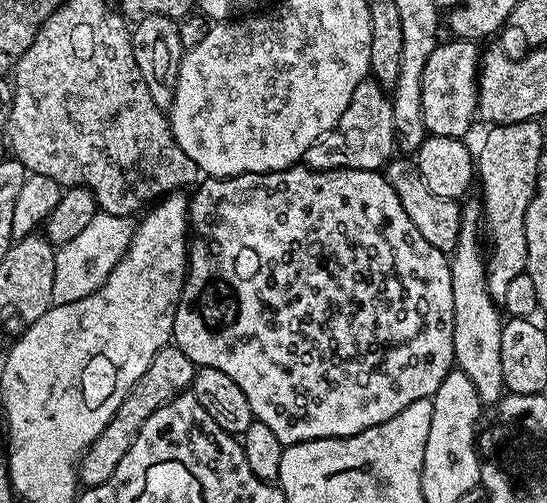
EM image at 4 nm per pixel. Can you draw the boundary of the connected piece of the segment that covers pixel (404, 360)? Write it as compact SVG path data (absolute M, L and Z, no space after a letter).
M294 166L278 172L248 172L224 178L205 178L202 181L202 184L194 190L193 196L191 192L188 197L189 230L191 233L191 239L187 244L189 262L185 270L185 285L175 310L172 343L179 350L183 350L183 354L187 354L187 358L191 358L194 366L223 370L223 374L227 374L227 378L233 379L235 386L239 386L239 390L243 390L243 394L247 394L247 402L251 402L254 417L267 426L271 426L271 431L275 433L275 438L279 438L282 446L298 444L304 440L322 440L328 436L354 436L364 428L379 426L383 422L387 422L387 418L399 414L404 408L411 406L411 402L430 399L437 393L443 378L454 367L453 291L451 290L451 270L449 269L451 260L446 253L435 250L435 246L431 246L431 242L427 242L423 238L423 234L419 234L419 230L415 230L415 222L411 222L411 218L407 218L407 210L403 210L403 202L399 202L399 194L395 194L395 190L391 190L391 182L387 182L387 178L380 171L336 168L320 172L314 168Z

